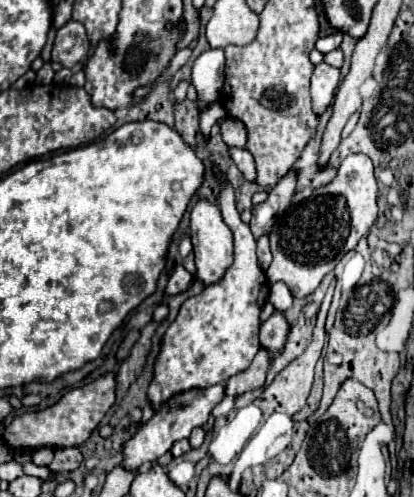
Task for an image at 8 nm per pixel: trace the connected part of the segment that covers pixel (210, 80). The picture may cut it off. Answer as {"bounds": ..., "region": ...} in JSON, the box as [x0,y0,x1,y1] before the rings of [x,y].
{"bounds":[191,50,225,110],"region":[[[207,50],[193,64],[191,84],[199,94],[199,110],[205,110],[209,104],[219,100],[219,92],[225,80],[225,56],[223,50]]]}

